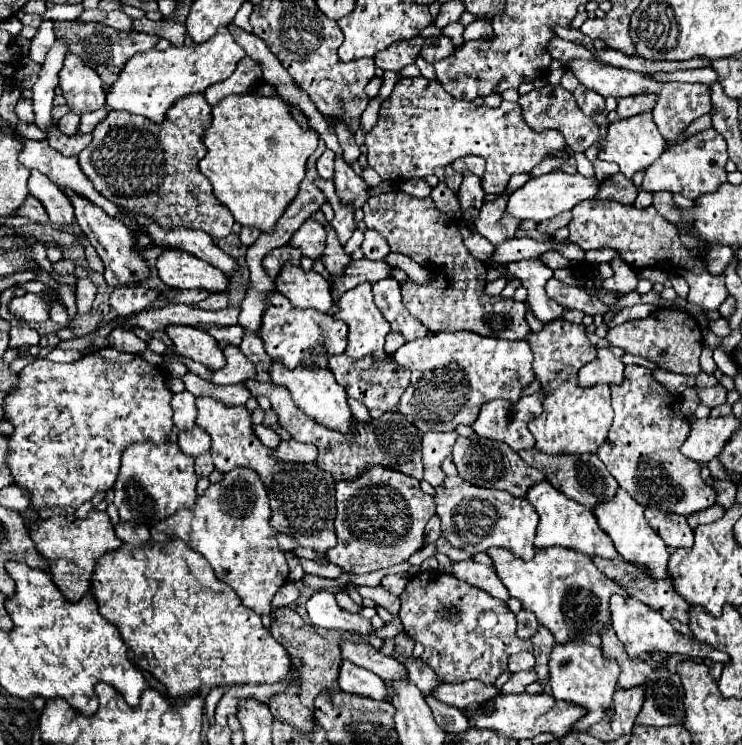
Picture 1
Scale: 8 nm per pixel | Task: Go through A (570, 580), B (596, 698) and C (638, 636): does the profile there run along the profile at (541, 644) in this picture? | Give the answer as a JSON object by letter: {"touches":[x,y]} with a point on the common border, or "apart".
{"A":{"touches":[550,631]},"B":{"touches":[547,663]},"C":"apart"}

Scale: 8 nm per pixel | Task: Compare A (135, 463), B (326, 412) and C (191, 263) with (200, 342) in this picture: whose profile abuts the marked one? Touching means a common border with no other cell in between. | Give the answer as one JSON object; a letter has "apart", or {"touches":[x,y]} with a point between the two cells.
{"A":"apart","B":"apart","C":"apart"}

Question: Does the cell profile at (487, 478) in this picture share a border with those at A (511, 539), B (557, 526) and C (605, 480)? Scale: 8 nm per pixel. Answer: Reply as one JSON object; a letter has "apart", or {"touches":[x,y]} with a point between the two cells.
{"A":{"touches":[490,488]},"B":{"touches":[533,485]},"C":{"touches":[531,465]}}

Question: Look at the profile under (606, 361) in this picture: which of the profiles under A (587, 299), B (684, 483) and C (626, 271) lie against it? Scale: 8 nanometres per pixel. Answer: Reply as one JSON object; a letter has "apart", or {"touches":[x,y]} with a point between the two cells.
{"A":"apart","B":{"touches":[622,378]},"C":"apart"}

